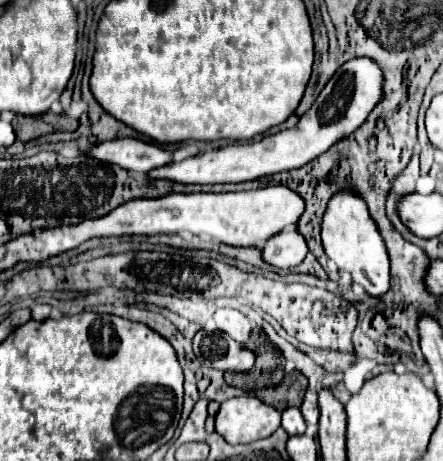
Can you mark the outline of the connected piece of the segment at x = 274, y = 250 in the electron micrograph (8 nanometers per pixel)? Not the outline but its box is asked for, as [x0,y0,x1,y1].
[254,224,308,270]

